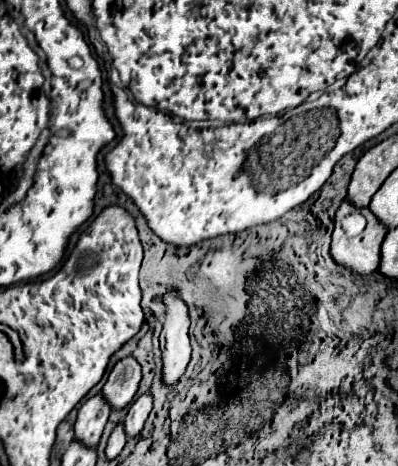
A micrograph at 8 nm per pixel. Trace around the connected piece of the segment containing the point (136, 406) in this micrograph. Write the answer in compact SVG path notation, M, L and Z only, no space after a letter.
M143 393L143 395L135 397L135 401L131 403L129 413L125 417L127 437L133 437L133 435L137 435L141 431L141 427L147 421L147 415L151 413L151 409L153 409L153 397L151 397L151 393Z

